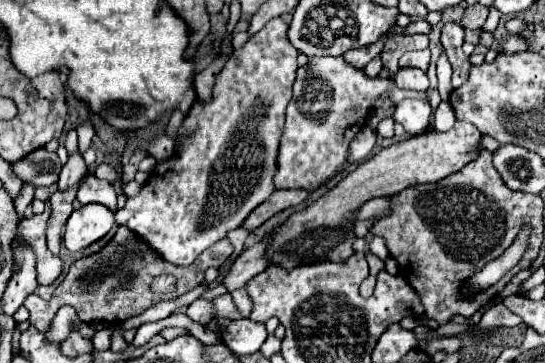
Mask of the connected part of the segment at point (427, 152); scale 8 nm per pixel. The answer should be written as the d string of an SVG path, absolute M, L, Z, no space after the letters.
M457 121L451 131L427 131L417 137L409 137L407 141L395 143L391 147L381 149L375 157L361 163L355 171L351 171L343 181L339 181L327 195L309 205L307 209L293 213L287 223L275 229L265 241L269 243L271 265L281 265L285 269L293 269L297 265L319 263L319 261L347 261L353 255L353 235L351 213L373 197L397 195L399 191L417 185L417 183L435 183L469 161L475 161L481 151L481 131L471 125Z

